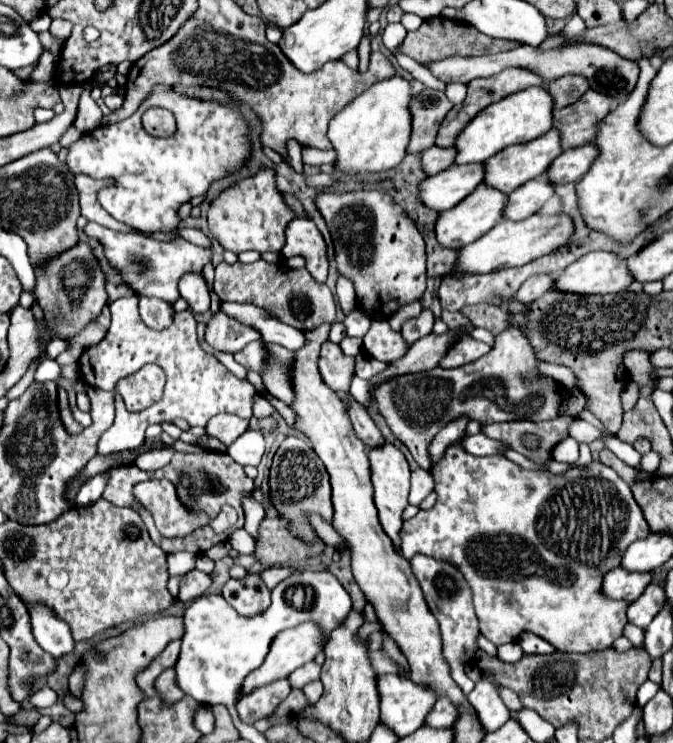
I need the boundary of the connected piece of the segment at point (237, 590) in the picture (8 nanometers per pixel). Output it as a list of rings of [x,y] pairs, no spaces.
[[[248,571],[244,579],[230,579],[224,585],[222,597],[240,613],[240,615],[258,615],[268,609],[270,589],[264,585],[258,573]]]

